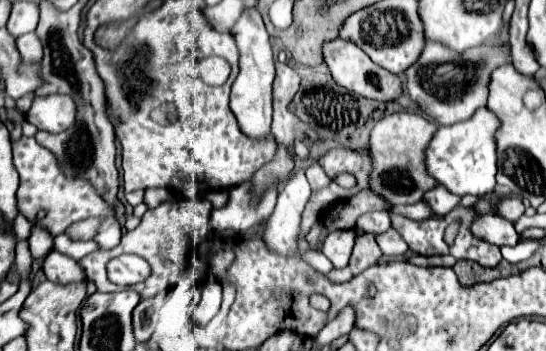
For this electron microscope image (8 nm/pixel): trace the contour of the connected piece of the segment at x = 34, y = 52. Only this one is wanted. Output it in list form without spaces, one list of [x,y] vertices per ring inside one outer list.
[[[34,32],[18,36],[18,52],[26,62],[38,62],[42,58],[42,46],[38,36]]]

